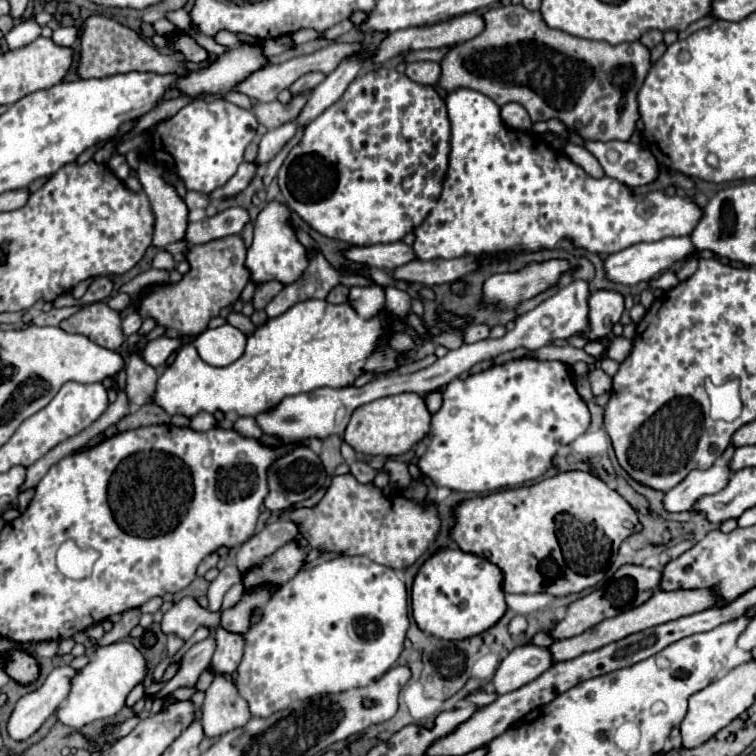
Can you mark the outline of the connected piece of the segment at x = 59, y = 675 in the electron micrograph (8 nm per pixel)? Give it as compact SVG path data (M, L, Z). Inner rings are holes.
M71 666L55 668L41 688L29 692L15 704L7 724L7 732L13 740L23 742L41 728L41 724L57 710L61 700L67 698L73 674L75 670Z

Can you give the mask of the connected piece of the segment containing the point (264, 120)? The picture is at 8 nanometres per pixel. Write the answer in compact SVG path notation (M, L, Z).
M307 94L295 96L289 104L281 104L277 100L269 104L253 104L251 112L257 116L259 124L273 130L273 128L279 128L281 124L295 120L295 116L299 116L299 112L303 110L303 104L307 104Z

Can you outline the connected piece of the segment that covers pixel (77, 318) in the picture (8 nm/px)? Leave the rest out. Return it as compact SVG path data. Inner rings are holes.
M105 302L85 306L77 314L63 320L61 328L69 334L87 336L95 344L109 350L119 350L123 344L119 312L111 310Z

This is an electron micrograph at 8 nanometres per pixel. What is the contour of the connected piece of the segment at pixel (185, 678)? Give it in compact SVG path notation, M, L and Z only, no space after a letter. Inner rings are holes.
M211 628L211 636L203 642L197 642L195 646L191 646L183 658L179 660L179 668L175 672L175 676L171 680L165 682L165 686L159 692L159 698L165 694L171 694L179 688L193 688L201 676L201 672L209 666L211 656L215 652L215 640L213 640L213 630Z

